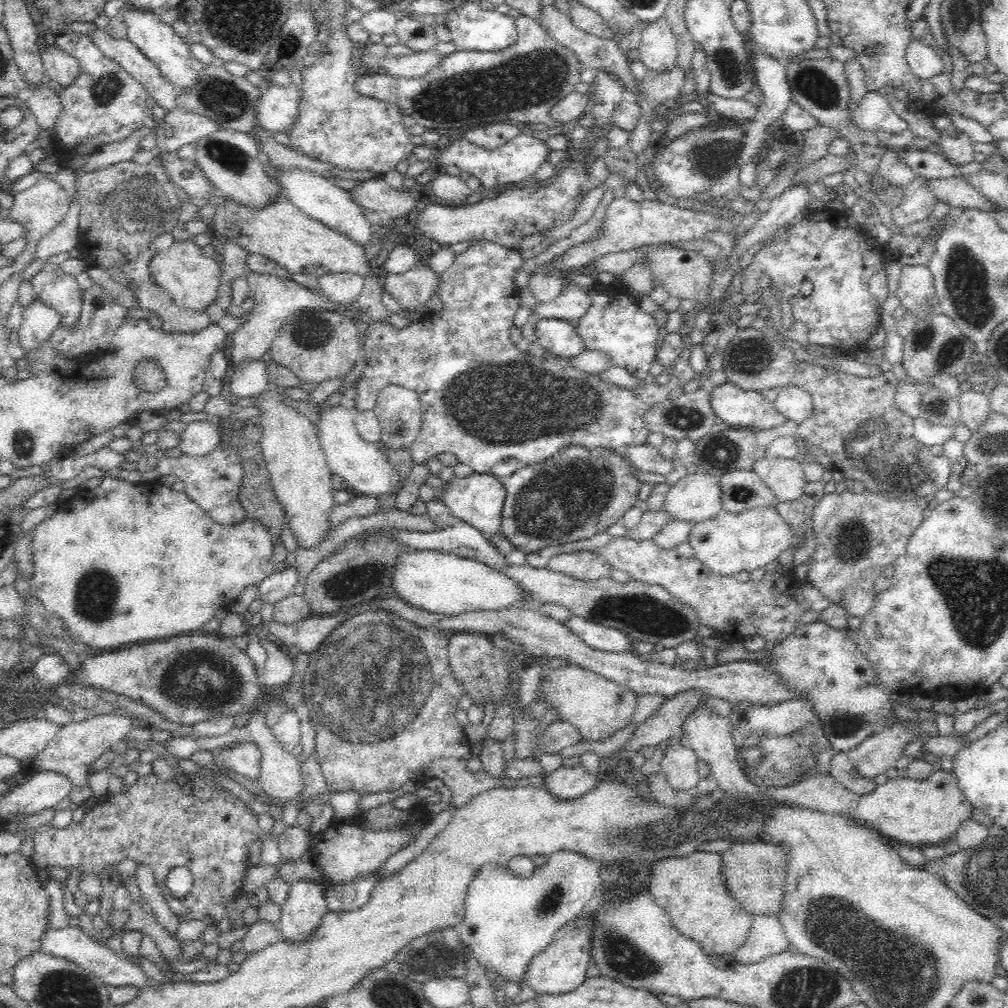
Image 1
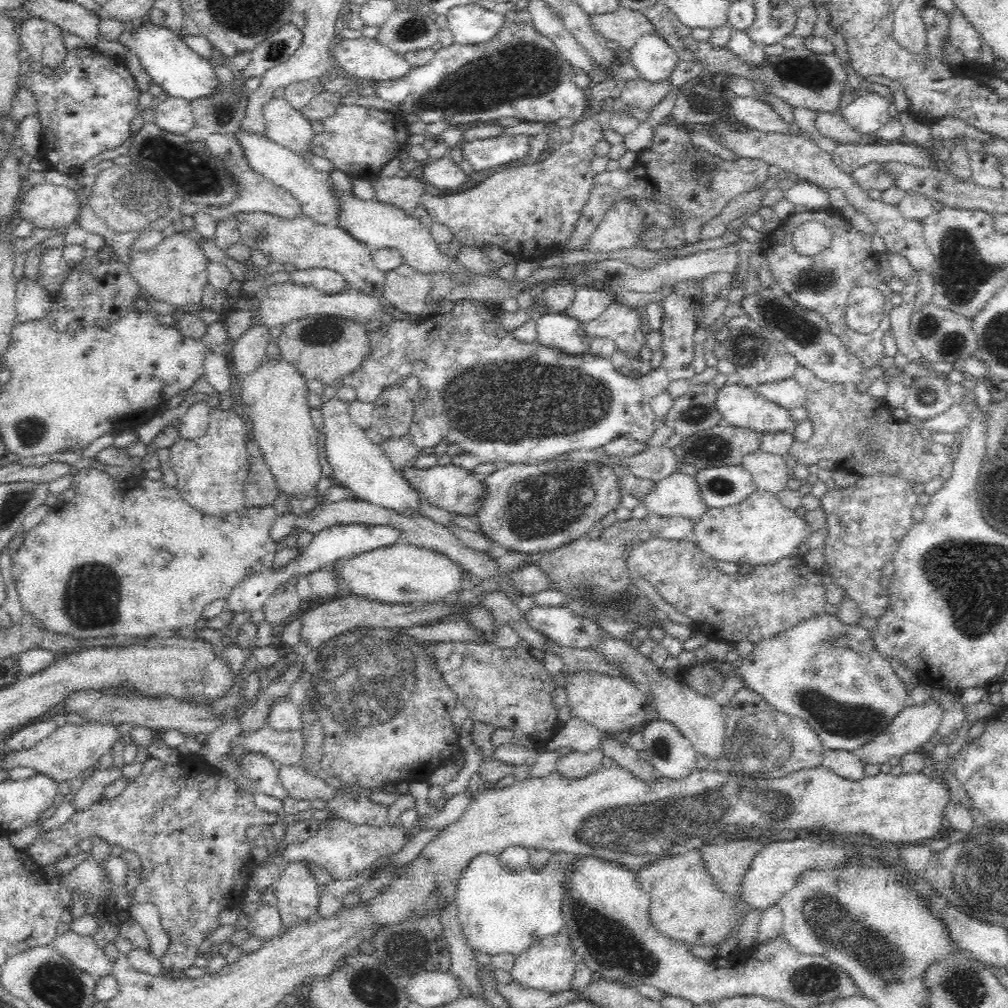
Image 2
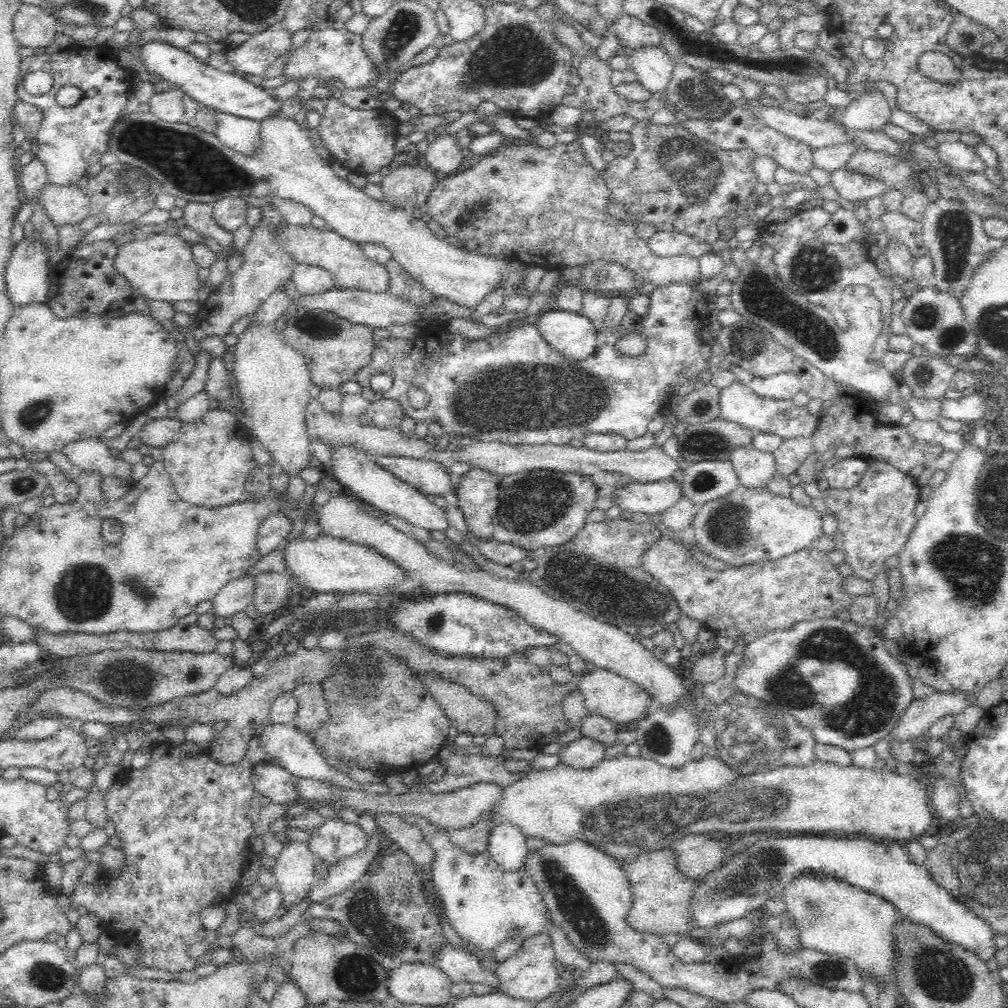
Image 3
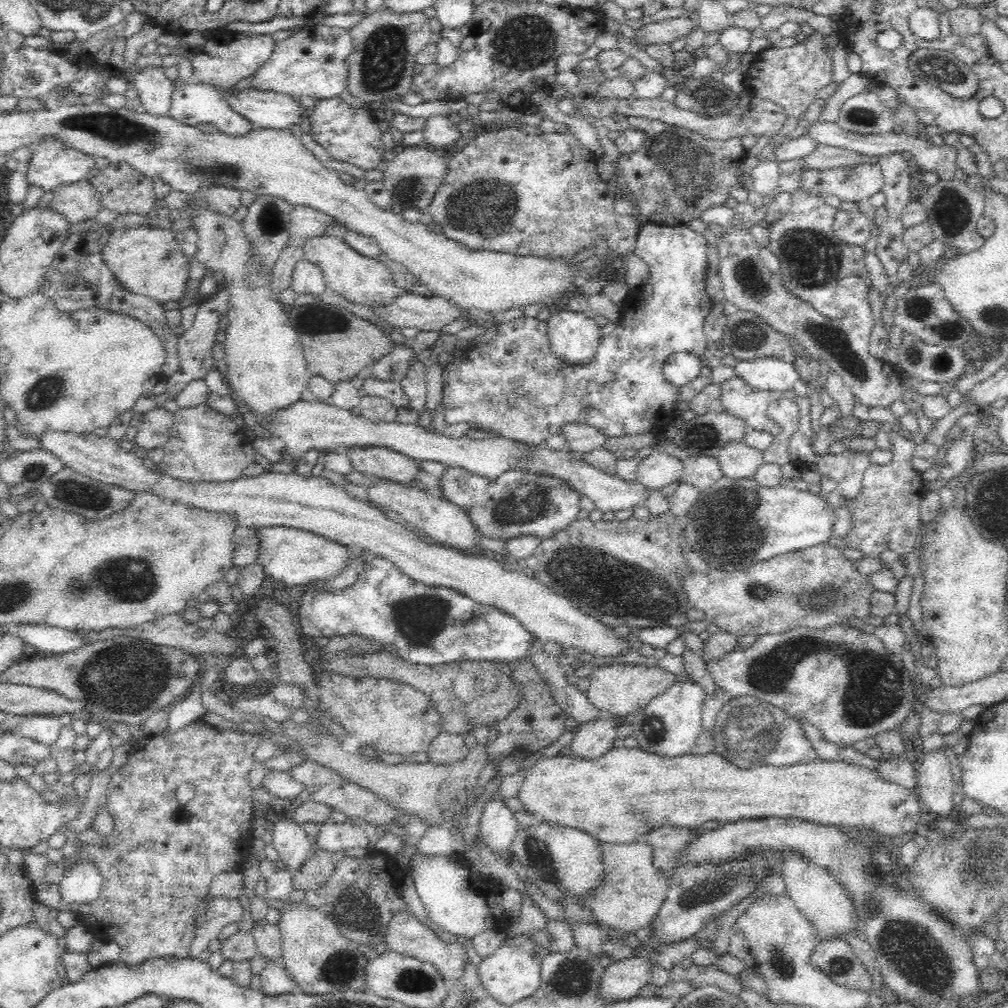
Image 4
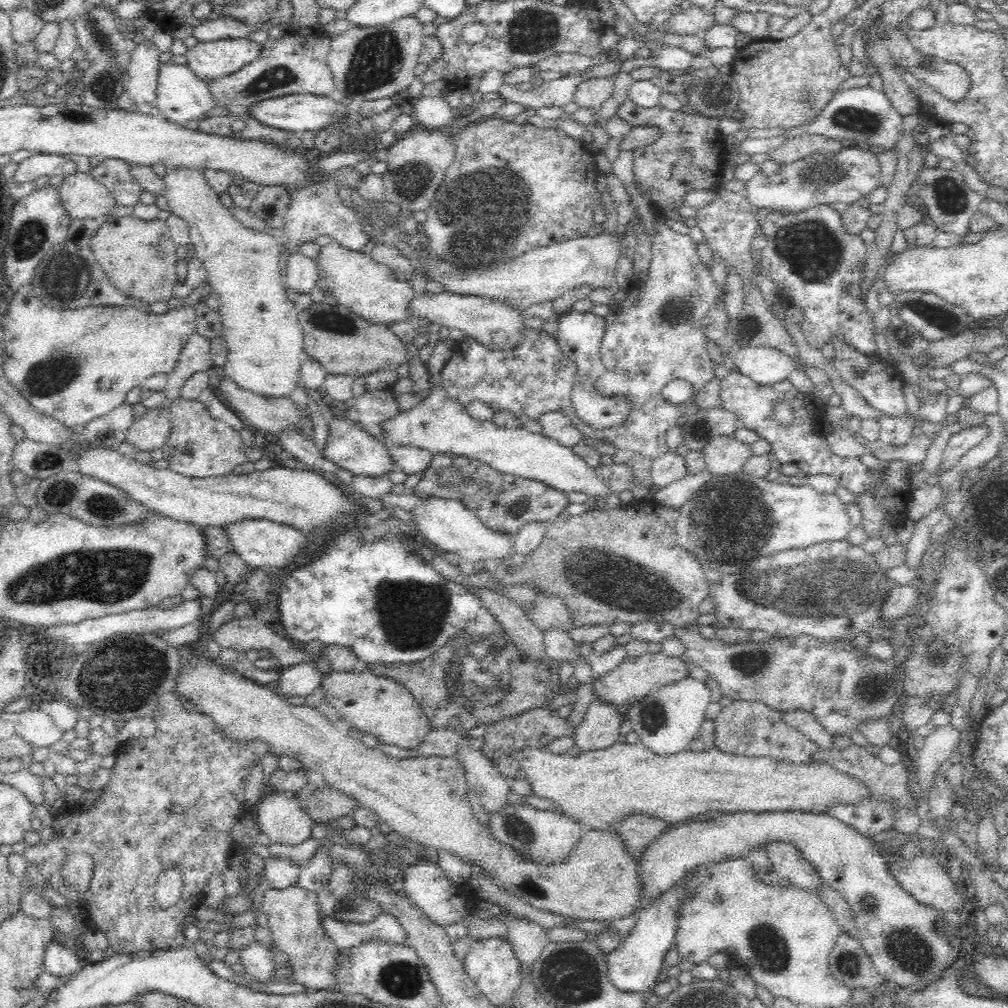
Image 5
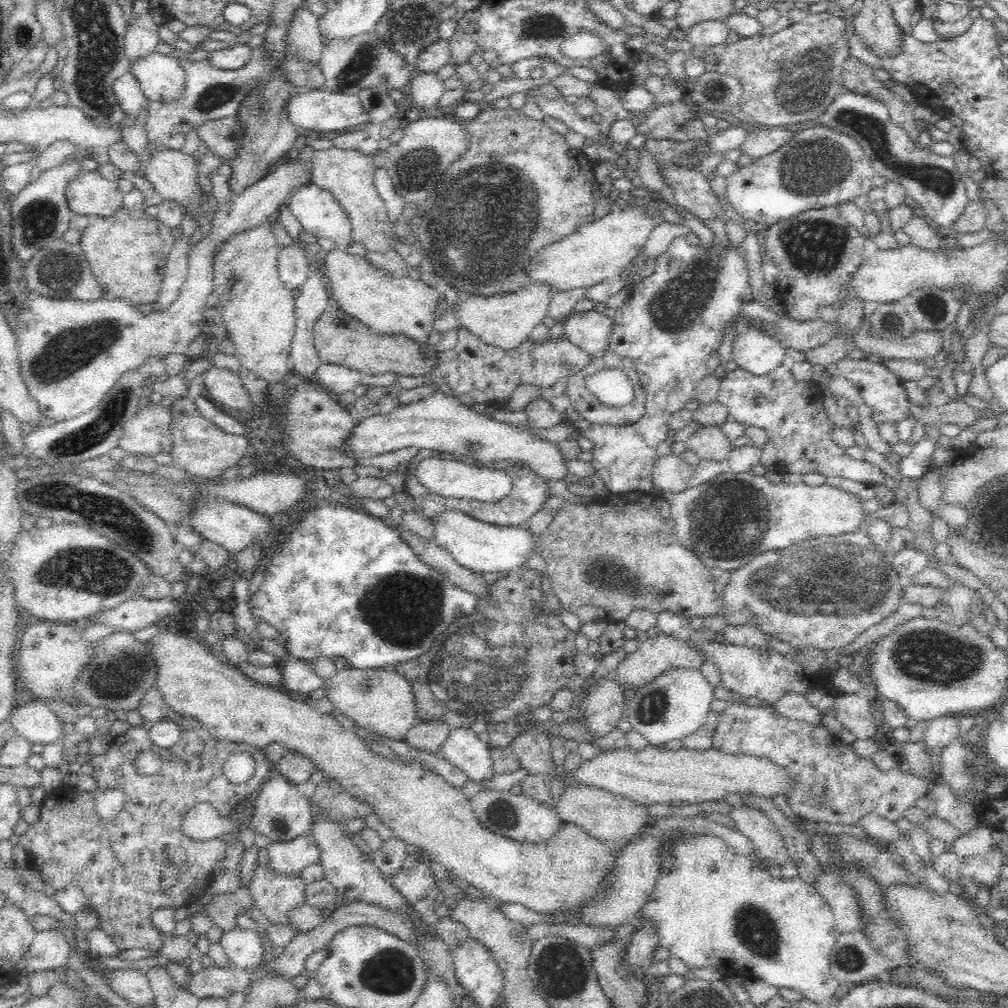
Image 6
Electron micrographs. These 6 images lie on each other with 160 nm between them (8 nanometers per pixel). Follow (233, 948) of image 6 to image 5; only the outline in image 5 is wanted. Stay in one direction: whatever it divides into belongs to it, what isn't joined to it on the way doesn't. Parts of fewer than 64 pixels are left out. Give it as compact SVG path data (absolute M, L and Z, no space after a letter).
M254 938L248 944L238 947L237 953L240 964L246 970L245 974L262 983L274 983L271 982L271 974L276 966L273 959L274 953L270 952L265 943L260 944Z

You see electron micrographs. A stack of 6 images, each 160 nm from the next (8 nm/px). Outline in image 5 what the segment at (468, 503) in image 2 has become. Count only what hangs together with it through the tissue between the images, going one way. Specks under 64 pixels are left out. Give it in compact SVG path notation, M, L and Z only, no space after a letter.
M330 406L330 411L324 414L328 422L328 438L326 446L322 448L321 456L327 461L334 462L338 468L348 470L356 476L385 476L394 471L388 456L387 447L378 439L376 435L370 434L364 430L359 421L350 412L344 412L336 409L336 406Z

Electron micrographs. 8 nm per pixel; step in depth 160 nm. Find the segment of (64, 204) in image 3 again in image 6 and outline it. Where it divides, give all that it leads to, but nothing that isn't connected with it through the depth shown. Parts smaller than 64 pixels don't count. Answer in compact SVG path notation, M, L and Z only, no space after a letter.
M81 169L66 188L72 214L80 216L113 216L123 204L123 192L116 181L106 179L100 171Z

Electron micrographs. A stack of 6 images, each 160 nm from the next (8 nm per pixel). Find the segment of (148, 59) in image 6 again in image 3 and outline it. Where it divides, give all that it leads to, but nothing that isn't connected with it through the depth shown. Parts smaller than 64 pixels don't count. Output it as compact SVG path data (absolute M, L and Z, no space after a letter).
M198 104L198 107L207 108L207 111L213 114L217 122L217 137L224 143L224 146L247 155L259 145L260 122L218 111L208 105Z

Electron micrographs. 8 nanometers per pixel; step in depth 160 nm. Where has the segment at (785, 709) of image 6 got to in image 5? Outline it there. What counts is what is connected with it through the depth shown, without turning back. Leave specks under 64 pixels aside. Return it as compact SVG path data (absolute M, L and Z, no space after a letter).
M788 710L782 713L782 719L786 725L798 730L805 736L814 740L821 748L832 750L833 738L827 734L827 730L816 718L806 710Z

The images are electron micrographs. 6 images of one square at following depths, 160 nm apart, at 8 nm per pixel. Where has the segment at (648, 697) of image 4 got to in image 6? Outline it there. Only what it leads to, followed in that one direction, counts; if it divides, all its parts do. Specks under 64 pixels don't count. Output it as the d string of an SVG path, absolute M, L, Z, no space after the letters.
M660 632L658 636L654 636L654 638L648 637L647 640L640 643L635 652L628 653L618 664L614 673L618 677L618 681L624 685L624 688L630 694L646 683L649 683L656 675L659 675L666 669L680 667L699 669L703 661L704 656L702 656L700 647L696 647L694 643L684 641L684 639L676 637L676 635Z

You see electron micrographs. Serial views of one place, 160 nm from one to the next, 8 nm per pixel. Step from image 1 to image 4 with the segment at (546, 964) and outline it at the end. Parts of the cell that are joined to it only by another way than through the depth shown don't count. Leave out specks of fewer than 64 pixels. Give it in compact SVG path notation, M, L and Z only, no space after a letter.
M514 935L503 940L501 946L490 956L480 957L477 966L477 980L484 991L498 1002L510 1007L518 1001L528 998L538 990L542 958L536 958L533 952L537 943L530 935Z

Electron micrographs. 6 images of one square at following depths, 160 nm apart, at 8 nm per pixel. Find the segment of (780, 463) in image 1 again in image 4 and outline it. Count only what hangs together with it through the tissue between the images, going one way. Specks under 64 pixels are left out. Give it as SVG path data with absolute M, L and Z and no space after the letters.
M743 440L727 442L715 456L724 477L736 480L752 479L756 469L764 463L763 454Z

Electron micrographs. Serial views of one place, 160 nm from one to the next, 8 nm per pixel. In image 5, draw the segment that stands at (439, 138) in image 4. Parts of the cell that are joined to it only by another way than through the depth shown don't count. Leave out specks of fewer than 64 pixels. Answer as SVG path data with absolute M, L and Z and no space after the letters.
M445 96L415 97L411 99L408 109L419 126L431 129L441 129L451 125L454 120Z

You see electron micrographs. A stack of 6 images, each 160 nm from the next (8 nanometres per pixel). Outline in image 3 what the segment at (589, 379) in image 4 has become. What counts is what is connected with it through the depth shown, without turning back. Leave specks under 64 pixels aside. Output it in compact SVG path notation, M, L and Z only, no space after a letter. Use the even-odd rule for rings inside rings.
M656 232L646 242L652 255L664 260L674 256L688 256L699 260L711 250L711 244L708 242L682 232ZM672 284L657 286L656 290L650 294L648 304L648 311L642 316L642 320L638 322L638 328L640 328L640 336L646 340L646 350L640 354L640 356L625 356L620 354L618 348L614 345L601 341L595 352L586 360L574 361L566 359L561 356L556 350L554 350L540 334L538 326L534 323L528 323L524 326L520 326L518 332L502 332L494 334L484 339L468 339L466 336L458 334L458 336L452 336L450 332L446 332L442 328L442 324L432 324L428 326L422 334L419 332L414 336L414 340L402 340L401 338L390 336L384 338L375 344L375 352L370 363L362 370L357 372L356 381L362 388L361 395L369 402L380 400L381 398L390 398L392 400L399 401L406 415L414 417L416 422L424 422L428 425L430 422L436 422L442 427L442 430L452 436L470 437L476 441L506 441L508 444L553 444L553 445L566 445L568 442L574 439L580 439L582 435L586 433L600 433L600 434L618 434L623 436L626 440L634 440L634 438L640 438L648 432L648 424L652 422L652 419L656 414L664 408L665 405L670 404L672 399L672 391L678 389L686 390L687 388L695 388L698 386L698 378L704 374L704 372L711 371L708 360L704 360L702 357L702 344L700 344L700 330L704 330L709 324L708 313L708 296L705 296L700 292L698 288L699 284ZM444 338L446 340L446 346L430 346L434 344L432 340L440 340ZM377 374L388 374L392 378L392 387L386 392L375 392L370 387L370 379ZM410 388L420 388L424 390L427 399L426 408L416 409L410 405L408 400L408 390Z

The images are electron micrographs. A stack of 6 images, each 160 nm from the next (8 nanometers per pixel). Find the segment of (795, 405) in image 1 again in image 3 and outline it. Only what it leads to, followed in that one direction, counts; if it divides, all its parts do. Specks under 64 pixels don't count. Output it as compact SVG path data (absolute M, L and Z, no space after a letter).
M734 366L738 381L748 385L756 394L773 399L792 399L801 390L801 381L790 372L780 372L770 376L753 376L740 366Z

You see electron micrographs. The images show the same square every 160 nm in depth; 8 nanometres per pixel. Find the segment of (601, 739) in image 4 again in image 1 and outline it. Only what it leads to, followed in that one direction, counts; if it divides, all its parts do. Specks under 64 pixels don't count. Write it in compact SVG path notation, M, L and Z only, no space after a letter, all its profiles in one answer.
M582 763L562 766L544 780L544 786L558 797L573 799L596 786L598 774L587 772L587 766Z

